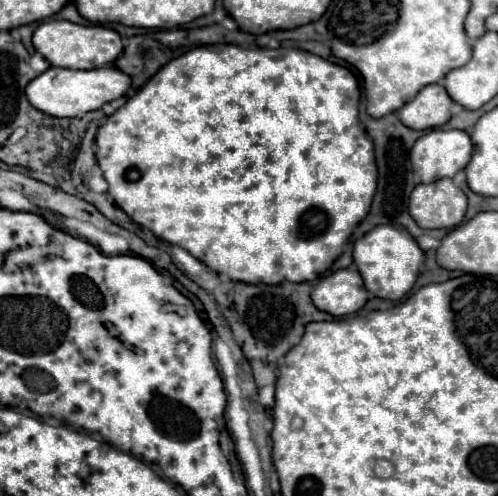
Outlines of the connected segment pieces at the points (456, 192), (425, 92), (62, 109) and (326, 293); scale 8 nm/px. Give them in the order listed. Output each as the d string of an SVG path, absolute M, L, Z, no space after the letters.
M452 179L416 185L408 211L422 229L454 229L466 213L466 195Z
M428 85L420 89L420 93L398 111L398 115L406 127L424 131L446 125L450 121L452 105L454 101L442 85Z
M50 67L42 75L38 75L34 81L28 83L26 95L28 101L46 115L52 117L80 117L82 113L100 109L104 103L110 103L130 89L132 79L124 75L116 67L98 67L88 71L76 71L76 69L62 69L62 67Z
M340 269L324 277L312 291L312 301L320 311L334 317L356 313L368 301L368 291L356 269Z

